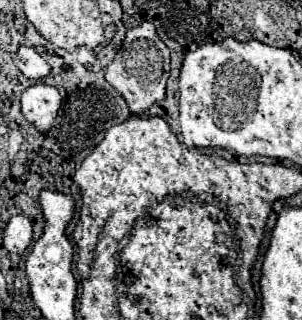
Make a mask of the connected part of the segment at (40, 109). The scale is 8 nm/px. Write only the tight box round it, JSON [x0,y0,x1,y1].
[22,81,62,131]

